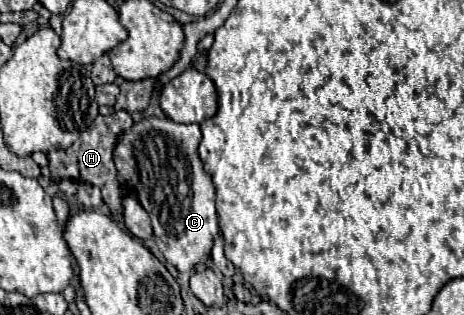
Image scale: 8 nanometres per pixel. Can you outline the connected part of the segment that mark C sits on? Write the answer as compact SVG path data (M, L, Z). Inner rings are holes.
M150 118L150 120L140 120L128 132L124 132L124 138L114 148L114 162L118 168L120 184L132 186L140 204L146 208L146 212L152 218L152 228L160 252L180 272L188 272L208 258L212 248L212 238L219 232L216 206L214 206L216 188L212 186L212 178L204 170L204 162L198 154L200 138L202 134L198 124L178 124L170 118Z

